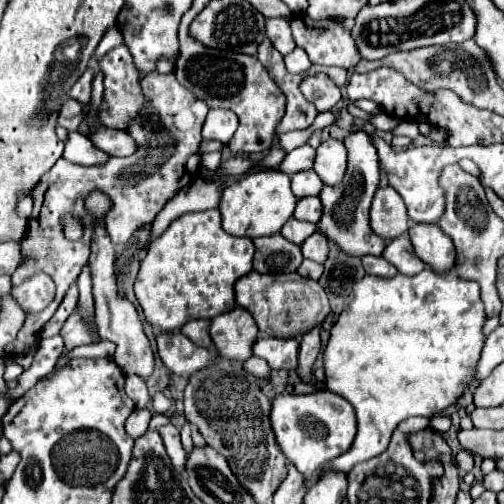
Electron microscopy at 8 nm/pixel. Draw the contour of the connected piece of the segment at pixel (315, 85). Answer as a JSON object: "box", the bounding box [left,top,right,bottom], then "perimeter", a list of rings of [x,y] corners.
{"box":[302,73,340,113],"perimeter":[[[318,73],[318,75],[312,75],[312,77],[306,77],[302,81],[302,95],[314,103],[316,111],[318,113],[324,113],[324,111],[330,111],[340,99],[340,89],[324,75],[324,73]]]}

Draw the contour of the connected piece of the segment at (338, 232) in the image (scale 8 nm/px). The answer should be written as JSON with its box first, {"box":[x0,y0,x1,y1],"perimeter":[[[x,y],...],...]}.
{"box":[316,131,386,257],"perimeter":[[[354,131],[344,139],[344,147],[348,151],[348,171],[344,179],[334,185],[334,187],[324,187],[320,193],[322,205],[324,205],[324,215],[316,223],[318,231],[324,233],[328,239],[336,241],[338,247],[344,253],[364,257],[364,255],[382,255],[386,241],[378,237],[370,229],[370,203],[374,197],[374,191],[378,189],[378,179],[380,179],[380,165],[378,165],[378,155],[376,147],[372,143],[372,137],[366,131]]]}

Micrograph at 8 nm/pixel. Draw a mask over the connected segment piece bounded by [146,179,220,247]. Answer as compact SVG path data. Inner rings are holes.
M196 179L194 183L190 183L188 187L180 189L168 203L166 207L158 213L155 220L150 227L150 239L146 243L146 247L156 239L160 237L160 233L164 233L168 229L168 225L178 219L180 215L184 213L190 213L190 211L206 211L206 209L214 209L218 207L218 201L220 201L220 189L216 183L212 181L200 181Z

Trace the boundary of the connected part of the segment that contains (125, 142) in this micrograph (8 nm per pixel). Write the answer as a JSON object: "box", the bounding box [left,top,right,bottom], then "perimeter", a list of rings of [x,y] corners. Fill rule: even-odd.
{"box":[86,73,134,157],"perimeter":[[[98,73],[94,79],[94,89],[92,89],[92,101],[88,105],[88,115],[86,115],[86,125],[90,129],[88,139],[102,151],[106,151],[108,155],[116,155],[116,157],[126,157],[132,155],[134,149],[134,141],[130,139],[128,133],[124,133],[122,129],[106,129],[98,123],[98,109],[102,103],[102,75]]]}

